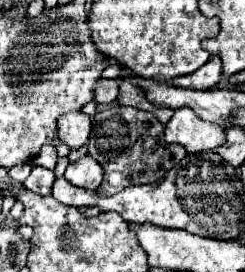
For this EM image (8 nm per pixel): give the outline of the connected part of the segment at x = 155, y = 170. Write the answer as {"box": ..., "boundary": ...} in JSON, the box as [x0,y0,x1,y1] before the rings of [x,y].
{"box":[87,103,185,197],"boundary":[[[117,103],[99,109],[93,117],[91,139],[87,143],[89,155],[97,159],[103,167],[103,183],[97,189],[99,197],[111,197],[125,187],[159,183],[167,171],[171,171],[185,155],[177,145],[169,145],[163,139],[163,125],[147,111],[139,111],[135,107],[119,107]]]}

